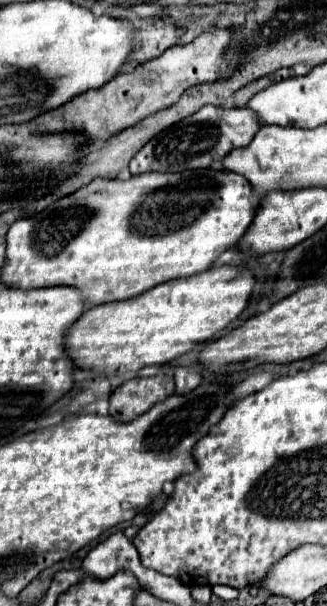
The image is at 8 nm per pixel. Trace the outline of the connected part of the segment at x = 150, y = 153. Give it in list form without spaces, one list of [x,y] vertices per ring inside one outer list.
[[[215,105],[201,107],[195,115],[179,121],[175,127],[159,133],[151,139],[133,159],[131,159],[131,175],[141,175],[147,171],[161,171],[161,173],[183,173],[185,169],[205,169],[215,161],[221,161],[233,147],[245,147],[251,143],[255,133],[261,129],[259,115],[255,111],[241,107],[241,109],[223,109]]]

